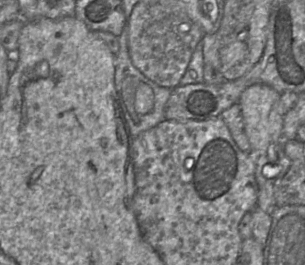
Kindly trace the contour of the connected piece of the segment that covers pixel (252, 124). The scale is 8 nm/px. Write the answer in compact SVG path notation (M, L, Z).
M254 84L246 88L238 99L244 123L244 133L251 147L252 157L266 153L267 149L282 139L283 115L278 112L281 94L265 84Z

